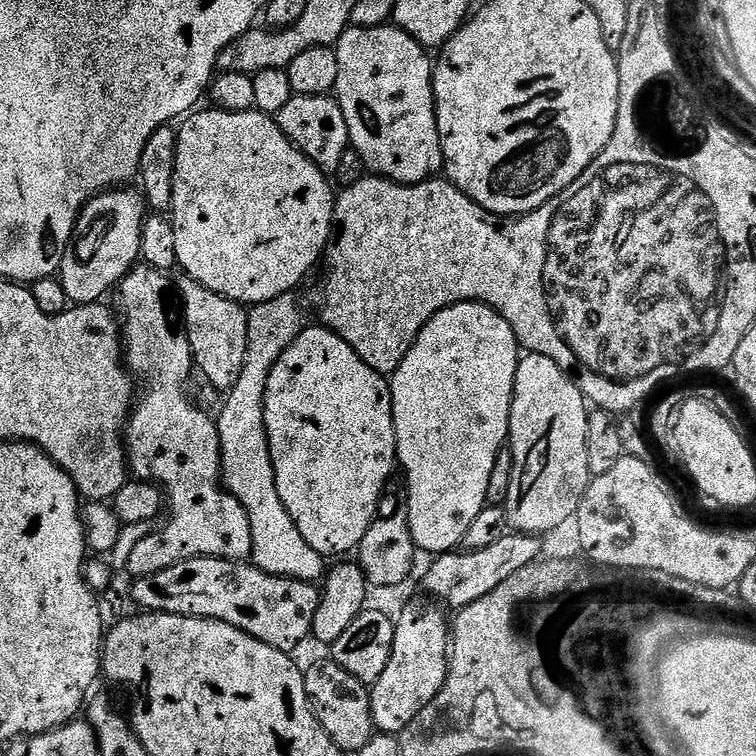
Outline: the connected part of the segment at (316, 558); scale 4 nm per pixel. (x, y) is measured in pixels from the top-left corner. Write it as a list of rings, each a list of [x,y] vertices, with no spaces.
[[[295,291],[287,292],[270,302],[254,304],[248,308],[246,358],[242,362],[242,375],[223,397],[224,409],[218,415],[216,429],[220,435],[223,487],[234,498],[238,498],[238,502],[242,502],[250,518],[251,563],[266,574],[316,582],[325,575],[326,560],[310,546],[310,542],[306,542],[306,538],[302,538],[302,534],[298,534],[294,518],[290,518],[286,506],[282,506],[282,498],[278,498],[264,413],[266,382],[270,382],[270,370],[274,370],[274,362],[282,358],[294,338],[298,338],[298,334],[302,334],[306,327],[304,308],[296,295]]]

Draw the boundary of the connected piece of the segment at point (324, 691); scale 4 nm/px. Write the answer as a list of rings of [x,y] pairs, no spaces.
[[[331,658],[316,660],[309,668],[303,669],[304,685],[312,713],[318,718],[322,730],[330,734],[334,746],[338,746],[345,754],[354,754],[370,742],[374,735],[372,722],[372,693],[369,685],[358,682],[354,674],[342,670]]]

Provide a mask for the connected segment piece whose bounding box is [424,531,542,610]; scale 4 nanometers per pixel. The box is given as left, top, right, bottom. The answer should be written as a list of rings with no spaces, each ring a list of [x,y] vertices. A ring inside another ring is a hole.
[[[509,531],[507,536],[498,538],[486,550],[453,550],[437,555],[436,560],[428,568],[424,576],[424,588],[433,596],[433,601],[441,605],[449,604],[452,610],[459,610],[470,606],[470,602],[478,602],[478,598],[486,598],[490,590],[498,590],[506,578],[518,574],[526,566],[536,563],[541,559],[539,535],[531,532]]]

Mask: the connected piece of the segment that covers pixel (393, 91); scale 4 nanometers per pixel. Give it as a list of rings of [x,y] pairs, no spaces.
[[[350,26],[334,47],[338,58],[338,82],[334,89],[334,95],[336,101],[342,106],[342,114],[346,114],[349,145],[361,156],[365,169],[371,175],[393,180],[395,184],[421,184],[424,180],[433,179],[444,167],[444,155],[442,154],[440,135],[436,125],[436,99],[432,93],[433,57],[418,41],[410,38],[410,34],[406,34],[401,28],[395,26],[385,26],[383,28],[353,28]]]

